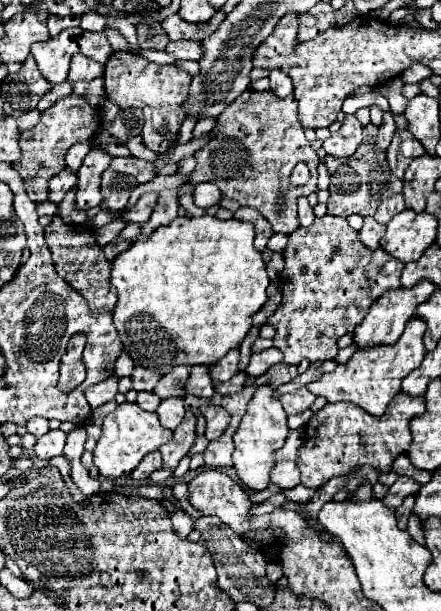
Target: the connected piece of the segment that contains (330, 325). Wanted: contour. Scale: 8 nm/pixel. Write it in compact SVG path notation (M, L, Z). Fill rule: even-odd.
M326 214L324 218L316 218L310 228L298 228L290 234L288 246L284 250L284 270L282 270L282 286L284 286L284 300L278 306L278 310L266 320L274 326L274 346L284 354L284 362L300 364L300 360L320 362L320 360L332 360L338 352L336 340L344 334L354 332L354 328L364 320L368 314L368 308L388 290L400 288L400 274L404 264L396 258L390 258L382 248L368 250L360 238L358 232L354 232L344 218Z

